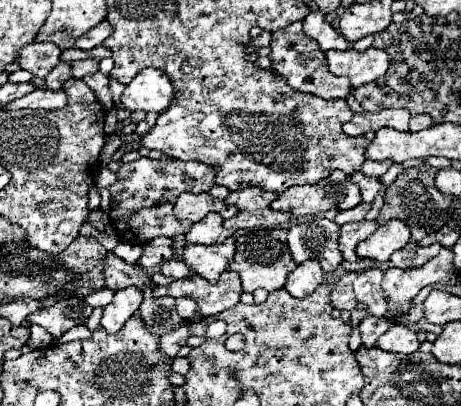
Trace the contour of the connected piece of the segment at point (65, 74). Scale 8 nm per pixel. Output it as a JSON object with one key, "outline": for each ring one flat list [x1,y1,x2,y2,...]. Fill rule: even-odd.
{"outline":[[58,63,58,65,48,73,48,77,44,77,44,81,46,81,44,89,48,89,48,91,58,91,58,89,62,89,64,81,68,81,70,77,72,77,72,75,70,75,70,63]]}

